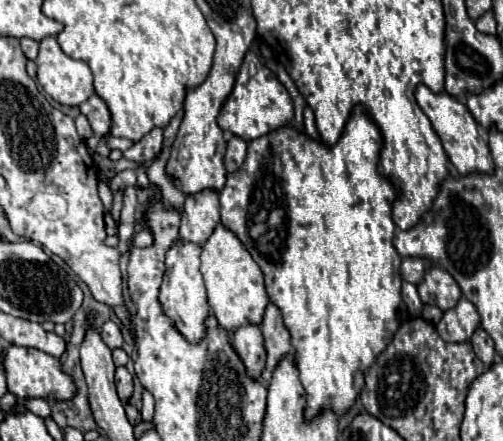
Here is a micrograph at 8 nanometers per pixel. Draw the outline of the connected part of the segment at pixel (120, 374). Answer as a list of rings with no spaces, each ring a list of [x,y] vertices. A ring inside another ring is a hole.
[[[116,367],[116,391],[118,391],[118,397],[122,399],[122,403],[128,403],[128,399],[134,393],[132,375],[128,373],[126,367]]]

